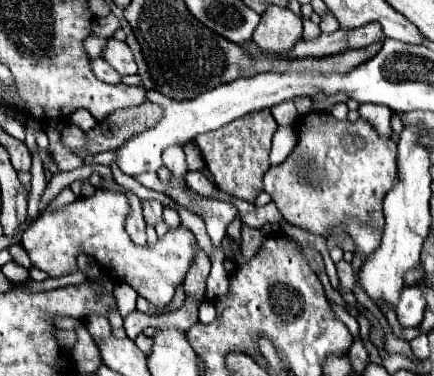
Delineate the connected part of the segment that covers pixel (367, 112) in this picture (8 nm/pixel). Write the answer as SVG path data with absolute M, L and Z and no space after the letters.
M361 104L359 106L361 118L373 124L373 128L379 132L379 136L389 138L391 136L391 110L387 106L377 106L377 104Z

